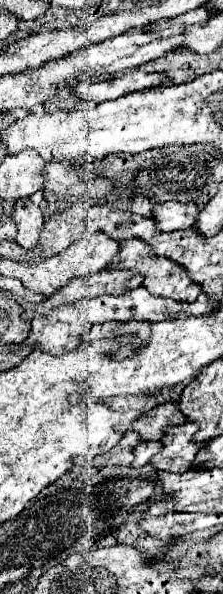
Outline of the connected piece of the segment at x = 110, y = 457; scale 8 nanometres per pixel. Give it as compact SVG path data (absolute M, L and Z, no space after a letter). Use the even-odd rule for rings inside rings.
M134 431L126 432L121 441L104 455L96 456L96 467L129 466L134 461L133 449L141 441L140 435Z

